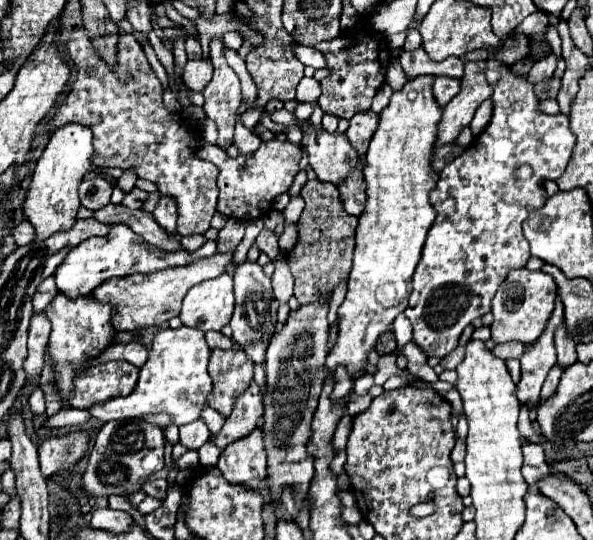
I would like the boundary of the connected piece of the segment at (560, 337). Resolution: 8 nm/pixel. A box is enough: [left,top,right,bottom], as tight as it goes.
[555,322,577,368]

